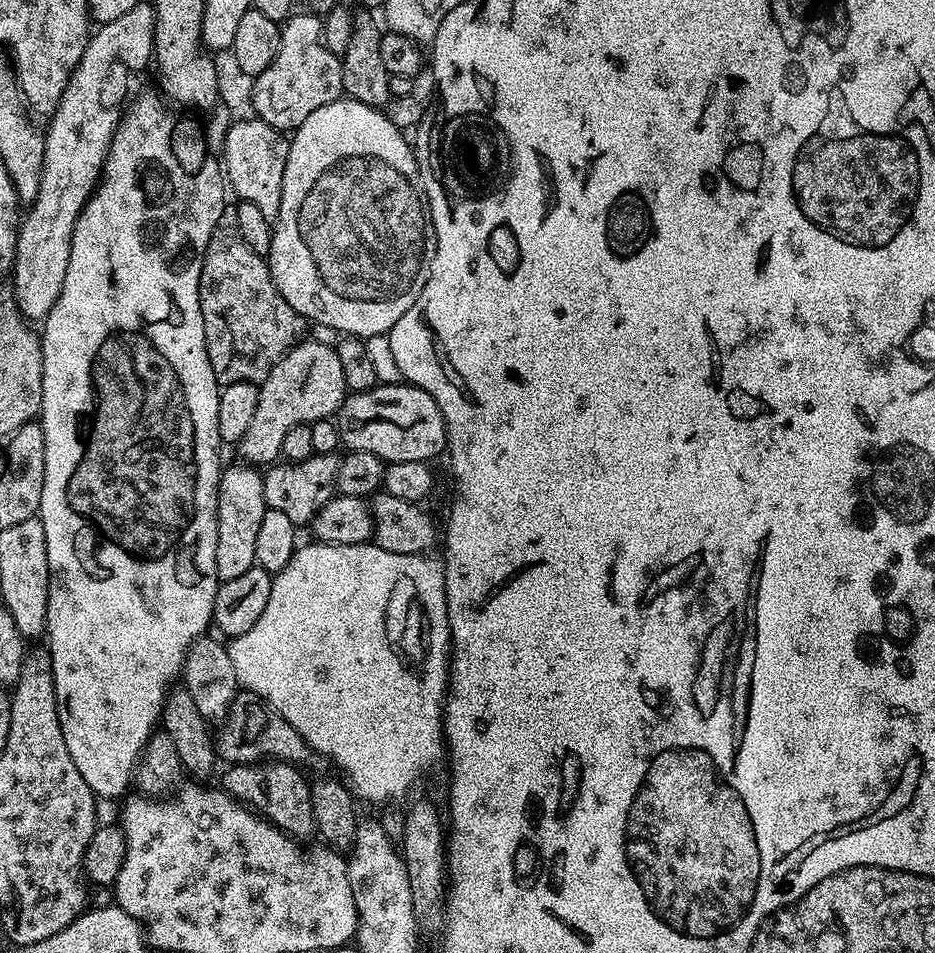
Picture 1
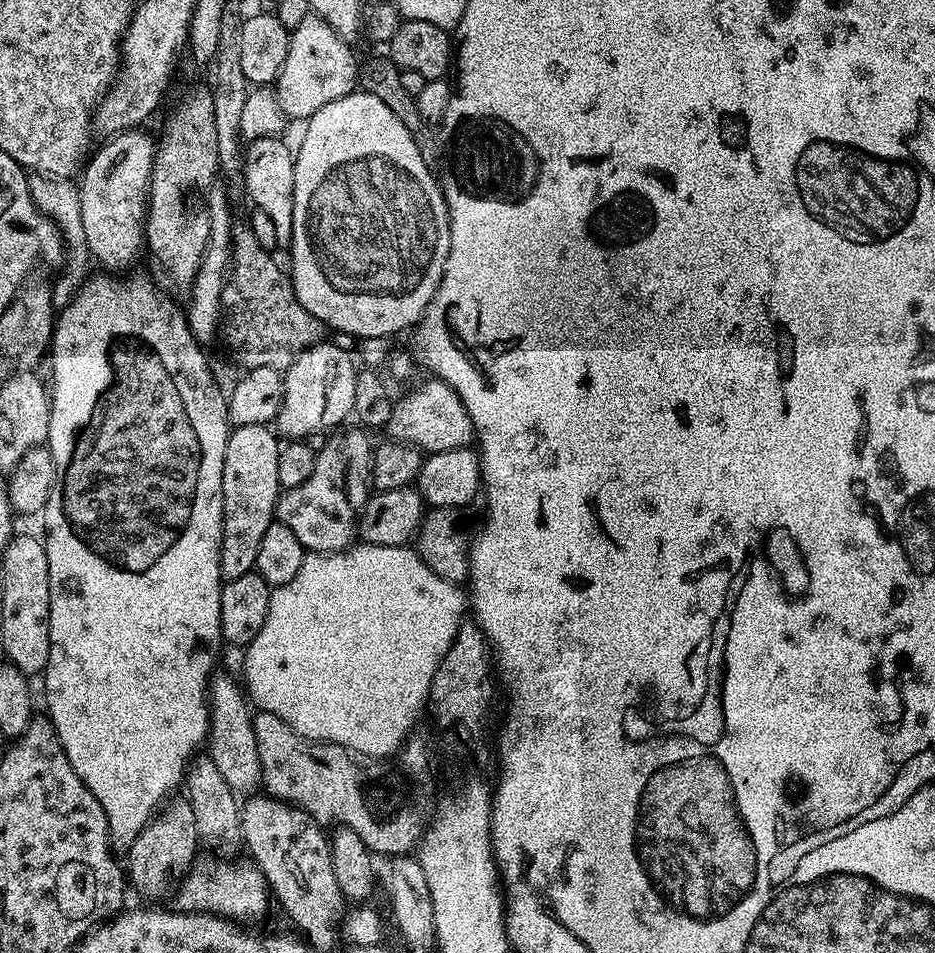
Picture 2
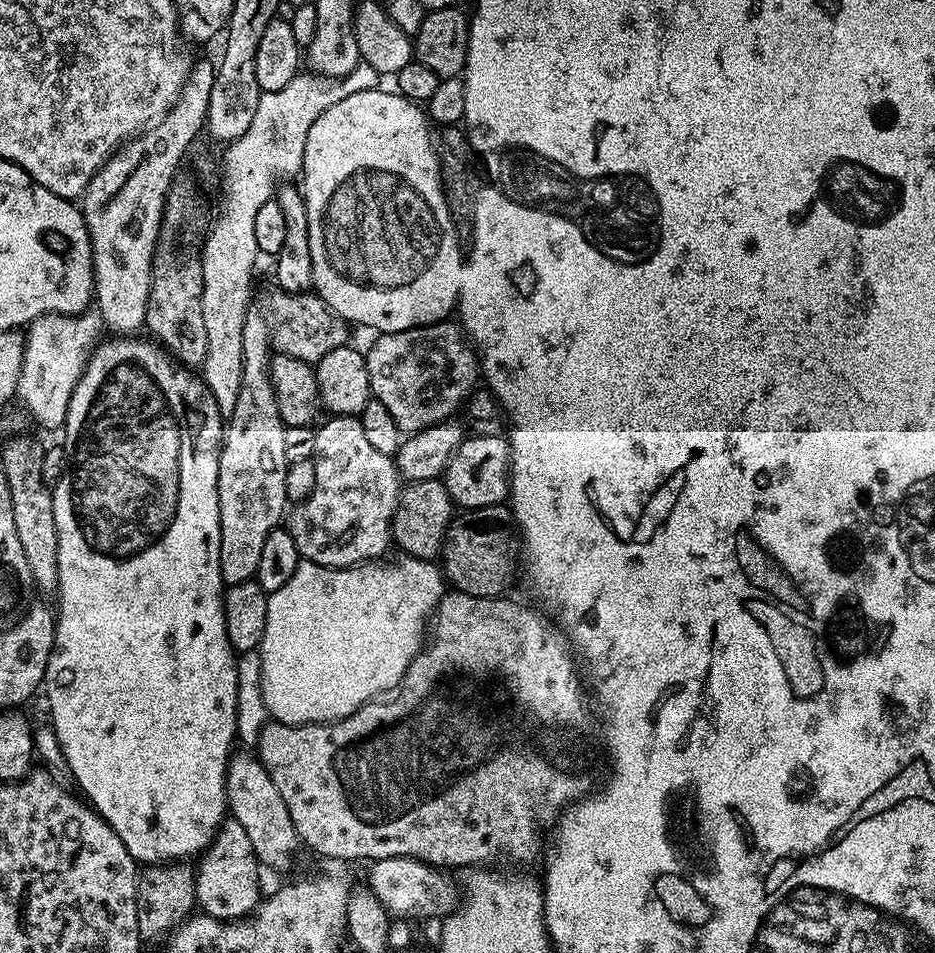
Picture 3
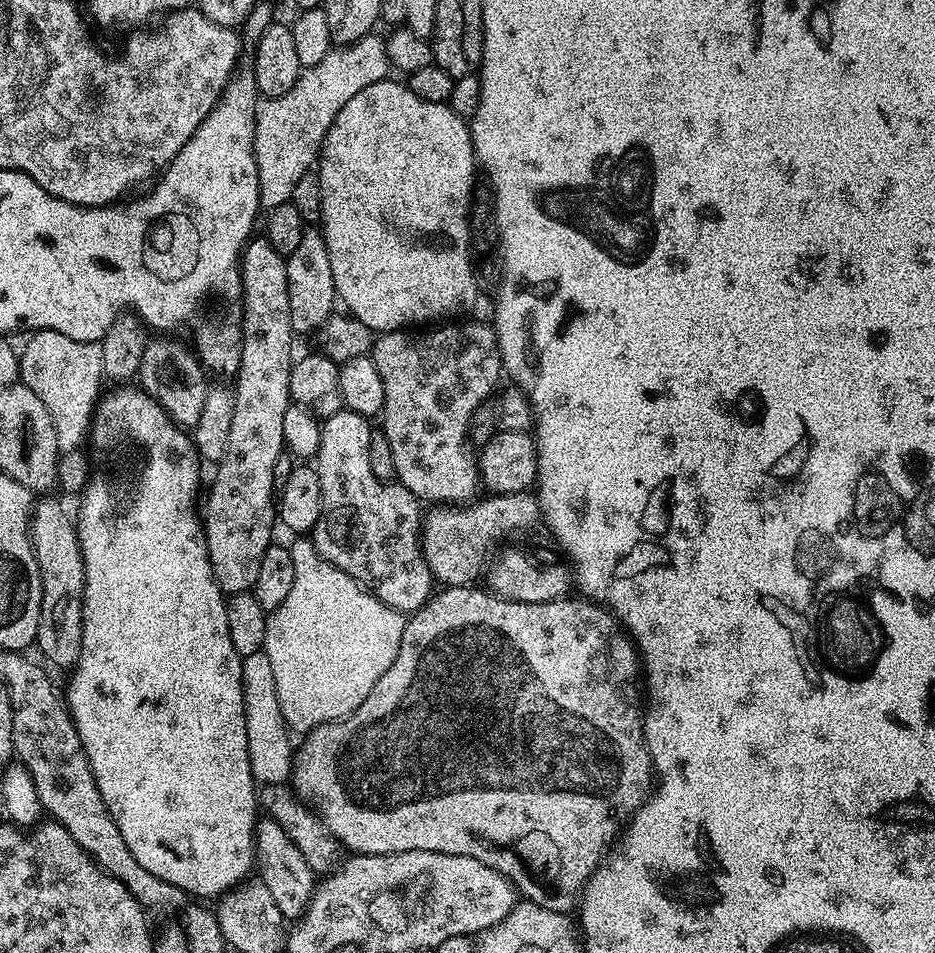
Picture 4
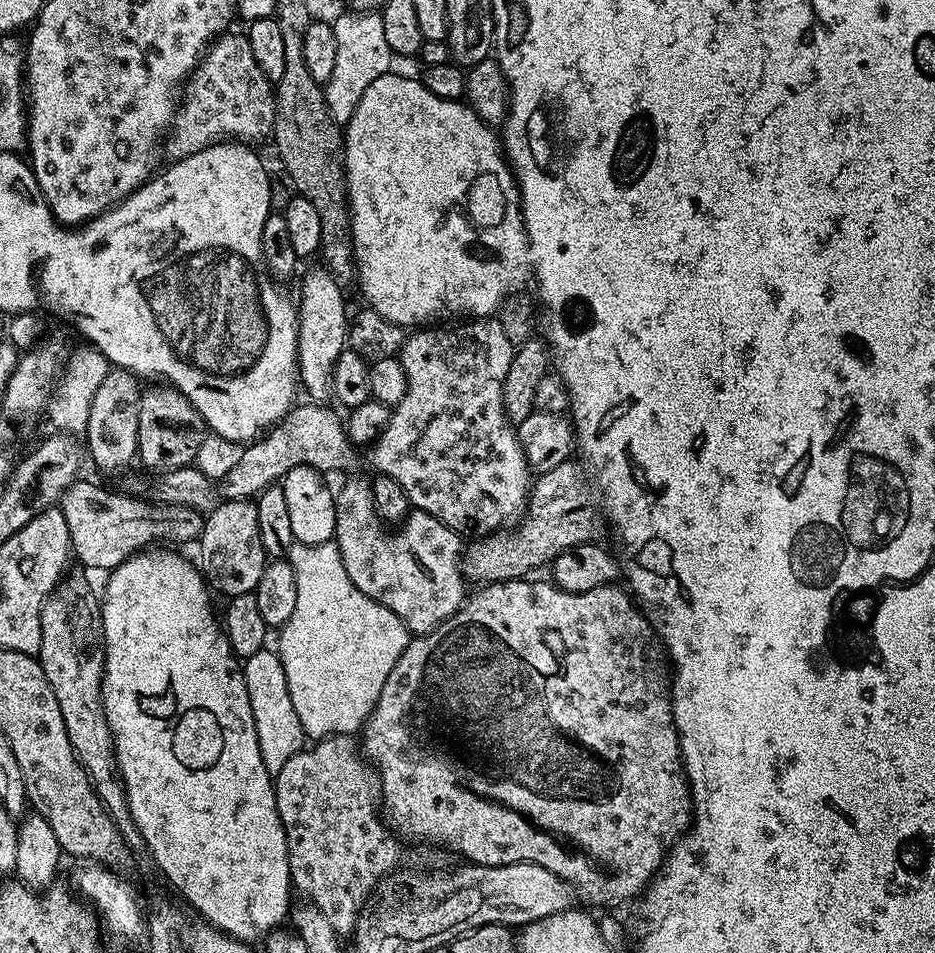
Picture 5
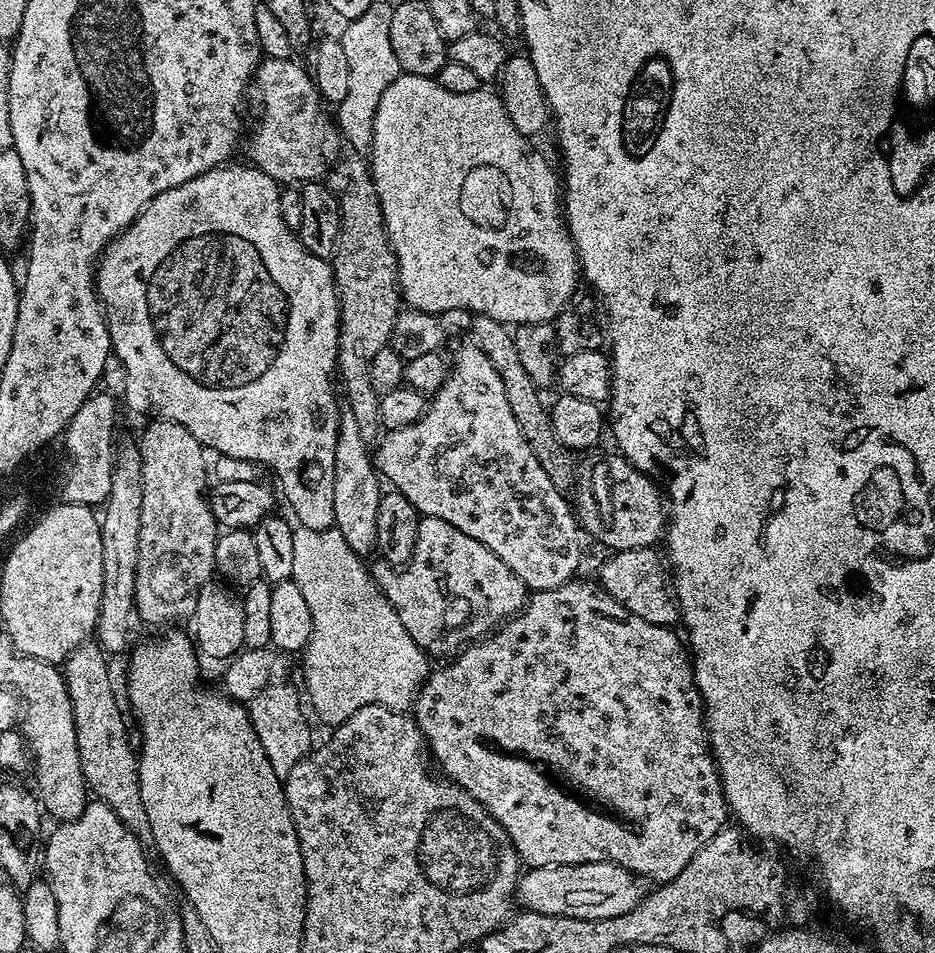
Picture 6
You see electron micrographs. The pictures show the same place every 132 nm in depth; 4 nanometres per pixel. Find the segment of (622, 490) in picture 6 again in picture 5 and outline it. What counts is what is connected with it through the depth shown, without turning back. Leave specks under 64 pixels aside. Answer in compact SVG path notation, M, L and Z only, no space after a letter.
M570 459L554 470L539 473L530 489L528 507L519 523L507 530L473 539L469 548L467 545L462 556L462 567L469 581L480 580L481 585L486 585L499 584L502 580L519 580L544 563L547 565L555 561L560 553L601 539L600 531L606 528L606 520L598 507L585 465L576 463L575 459Z

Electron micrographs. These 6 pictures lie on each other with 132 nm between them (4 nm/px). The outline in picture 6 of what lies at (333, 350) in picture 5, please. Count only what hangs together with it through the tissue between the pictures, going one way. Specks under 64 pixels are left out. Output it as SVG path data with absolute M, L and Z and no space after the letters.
M347 406L340 409L340 425L334 452L334 526L346 538L346 546L364 558L367 552L376 552L378 534L378 502L382 495L381 477L378 475L369 441L362 438L358 422Z

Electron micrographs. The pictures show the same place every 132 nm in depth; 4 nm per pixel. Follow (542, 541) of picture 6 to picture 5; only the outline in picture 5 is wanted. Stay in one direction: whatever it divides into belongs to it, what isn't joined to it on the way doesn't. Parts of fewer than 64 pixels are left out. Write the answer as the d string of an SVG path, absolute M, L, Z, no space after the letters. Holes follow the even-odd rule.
M472 318L467 322L457 324L460 324L457 328L436 326L431 330L416 330L405 339L403 346L400 347L398 359L406 374L408 383L406 394L402 398L402 402L398 402L391 409L388 425L380 429L380 434L371 445L370 451L372 451L372 464L376 467L375 471L379 475L394 478L394 482L398 482L398 486L402 486L402 490L406 490L408 503L413 509L438 518L438 522L450 526L458 533L476 532L472 534L481 537L501 531L505 526L511 525L523 517L528 507L534 476L528 467L528 460L524 456L520 439L516 436L516 429L504 411L503 384L506 382L507 371L510 370L514 353L514 345L510 342L510 338L506 338L504 325L496 318ZM324 402L297 403L279 424L265 432L262 438L249 443L234 470L222 481L223 495L229 500L255 501L271 484L280 484L290 470L302 464L325 474L350 467L357 449L349 440L341 417L340 420L336 417L337 409L328 406Z

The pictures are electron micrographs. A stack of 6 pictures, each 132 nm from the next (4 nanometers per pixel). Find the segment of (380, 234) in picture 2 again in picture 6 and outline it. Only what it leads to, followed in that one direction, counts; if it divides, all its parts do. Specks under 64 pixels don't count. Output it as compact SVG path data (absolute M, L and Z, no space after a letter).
M401 74L401 75L399 75L399 76L397 76L397 77L396 77L396 80L395 80L395 81L394 81L394 82L390 82L390 86L386 86L386 94L382 94L382 98L381 98L381 99L380 99L380 101L379 101L379 102L378 102L378 110L377 110L377 111L376 111L376 113L375 113L375 114L374 114L374 142L373 142L373 143L372 143L372 151L371 151L371 153L370 153L370 167L371 167L371 169L372 169L372 181L373 181L373 182L374 182L374 186L375 186L375 187L376 187L376 189L377 189L377 190L378 190L378 202L382 202L382 214L383 214L383 215L384 215L384 225L385 225L385 226L386 226L386 230L387 230L387 231L388 231L388 242L389 242L389 244L391 244L391 246L392 246L392 251L393 251L393 252L395 252L395 253L396 253L396 262L397 262L397 265L398 265L398 283L399 283L399 286L400 286L400 294L401 294L401 297L402 297L402 300L403 300L403 303L404 303L404 304L405 304L405 305L407 305L407 307L408 307L408 308L409 308L409 309L412 309L412 310L415 310L415 311L417 311L417 312L434 312L434 313L437 313L437 314L445 314L445 313L444 313L444 312L452 312L452 311L454 311L454 310L455 310L455 308L465 308L465 310L466 310L466 311L468 311L468 314L475 314L475 315L478 315L478 316L489 316L489 317L490 317L490 318L494 318L494 319L495 319L495 320L496 320L496 321L498 321L498 323L499 323L499 324L506 324L506 325L509 325L509 326L519 326L519 325L521 325L521 324L546 324L546 323L549 323L549 322L552 322L552 321L555 321L555 319L556 319L556 317L557 317L557 316L558 316L558 315L559 315L559 313L560 313L560 312L561 312L561 311L563 311L563 310L564 310L564 309L565 309L565 308L567 308L567 307L569 307L569 304L570 304L570 301L571 301L571 300L568 300L568 299L570 299L570 298L571 298L571 296L572 296L572 291L574 291L574 290L575 290L575 288L576 288L576 276L577 276L577 280L578 280L578 273L579 273L579 272L580 272L580 271L581 271L581 266L580 266L580 258L579 258L579 255L578 255L578 253L577 253L577 250L576 250L576 247L575 247L575 246L574 246L574 242L573 242L573 241L572 241L572 235L570 235L570 233L568 233L568 225L567 225L567 224L565 224L565 223L564 223L564 210L563 210L563 207L562 207L562 184L561 184L561 181L560 181L560 180L559 180L559 179L558 179L558 172L557 172L557 169L556 169L556 172L555 172L555 170L554 170L554 169L552 169L552 168L551 168L551 166L550 166L550 165L548 165L548 160L547 160L547 158L546 158L546 157L544 157L544 156L543 156L543 154L542 154L542 153L540 153L540 152L535 152L535 150L534 150L534 149L532 149L532 144L533 144L533 141L532 141L532 140L531 140L531 139L529 139L529 137L527 137L527 136L524 136L524 135L522 135L522 133L521 133L521 132L520 132L520 131L519 131L519 130L518 130L518 126L514 126L514 122L510 122L510 114L506 114L506 106L505 106L505 105L504 105L504 104L503 104L503 103L502 103L502 102L501 102L501 101L500 101L500 97L499 97L499 95L497 95L497 93L496 93L496 92L495 92L495 91L492 91L492 92L487 92L487 90L481 90L481 91L479 91L479 92L471 92L471 93L470 93L470 94L450 94L450 90L446 90L446 89L445 89L445 88L444 88L444 87L443 87L443 86L441 86L441 84L440 84L440 83L439 83L439 82L437 82L437 80L436 80L436 79L434 79L434 78L433 78L433 77L430 77L430 76L410 76L410 75L407 75L407 74Z

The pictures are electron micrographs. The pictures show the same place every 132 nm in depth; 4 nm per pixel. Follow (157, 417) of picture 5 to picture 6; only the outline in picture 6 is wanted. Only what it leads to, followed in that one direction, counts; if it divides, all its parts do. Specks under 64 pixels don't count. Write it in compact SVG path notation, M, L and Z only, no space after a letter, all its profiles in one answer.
M153 419L144 428L144 433L138 439L138 447L140 457L142 458L142 530L138 530L138 570L136 571L136 610L135 615L140 616L148 624L163 629L165 626L180 626L183 620L191 621L195 614L195 604L198 602L198 591L200 588L213 579L216 572L216 563L214 562L214 550L216 549L216 537L218 535L218 522L214 518L212 508L209 507L206 499L206 488L204 492L204 479L210 476L210 468L204 465L204 455L206 449L203 444L198 442L198 438L194 438L194 434L190 434L190 430L186 430L186 426L182 426L178 422L170 422L169 420Z

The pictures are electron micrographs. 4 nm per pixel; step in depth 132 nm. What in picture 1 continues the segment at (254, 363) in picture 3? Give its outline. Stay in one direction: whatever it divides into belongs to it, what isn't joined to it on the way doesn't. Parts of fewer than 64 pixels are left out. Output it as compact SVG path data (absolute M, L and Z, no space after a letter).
M235 462L220 473L218 486L218 506L216 521L218 522L218 542L214 554L217 581L239 578L246 570L257 567L254 558L258 529L262 522L262 514L268 503L264 497L264 477L259 467L247 462Z

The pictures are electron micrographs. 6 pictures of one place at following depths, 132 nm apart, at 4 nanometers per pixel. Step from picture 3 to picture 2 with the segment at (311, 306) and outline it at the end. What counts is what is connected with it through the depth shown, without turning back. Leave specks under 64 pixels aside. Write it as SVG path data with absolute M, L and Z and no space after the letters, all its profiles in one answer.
M240 222L232 225L232 255L230 257L230 271L227 273L224 289L222 290L222 324L232 324L236 314L242 314L246 300L248 300L248 314L244 316L244 324L250 322L250 338L256 334L256 360L246 360L248 369L270 366L287 370L295 360L308 348L314 347L325 339L326 325L294 294L292 277L287 271L280 269L278 261L272 257L273 253L260 245L258 238L254 238L251 223Z

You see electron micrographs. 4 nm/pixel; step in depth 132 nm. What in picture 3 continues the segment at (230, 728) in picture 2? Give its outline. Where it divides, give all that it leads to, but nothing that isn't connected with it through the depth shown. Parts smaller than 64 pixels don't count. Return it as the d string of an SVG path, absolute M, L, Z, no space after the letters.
M240 750L228 761L226 774L226 798L231 819L246 830L250 843L254 846L254 854L260 859L265 869L273 868L276 872L284 872L292 855L298 849L298 837L294 830L294 822L290 822L290 810L286 810L286 802L282 802L282 794L270 782L270 774L261 766L259 759L247 751Z

